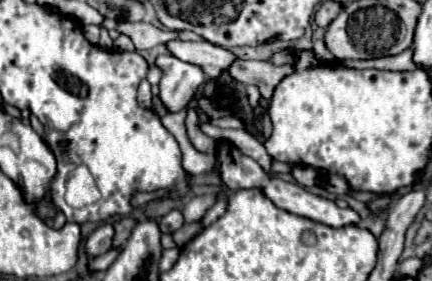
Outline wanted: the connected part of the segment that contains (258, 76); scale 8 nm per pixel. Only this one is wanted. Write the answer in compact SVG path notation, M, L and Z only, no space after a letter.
M239 59L229 69L231 77L237 79L239 83L257 85L265 99L271 99L275 87L293 71L295 71L295 65L291 65L291 63L287 63L283 67L275 67L265 61L249 61L249 59Z

